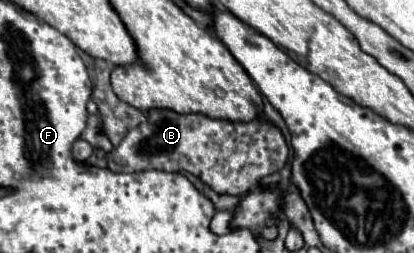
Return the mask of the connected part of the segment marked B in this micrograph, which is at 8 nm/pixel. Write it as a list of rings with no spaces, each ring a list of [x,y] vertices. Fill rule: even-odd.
[[[154,109],[146,123],[128,131],[122,145],[108,153],[108,169],[122,173],[146,169],[188,171],[218,193],[242,195],[256,187],[264,177],[280,171],[286,159],[288,145],[284,135],[266,121],[230,123],[204,115],[180,115],[168,109]]]

